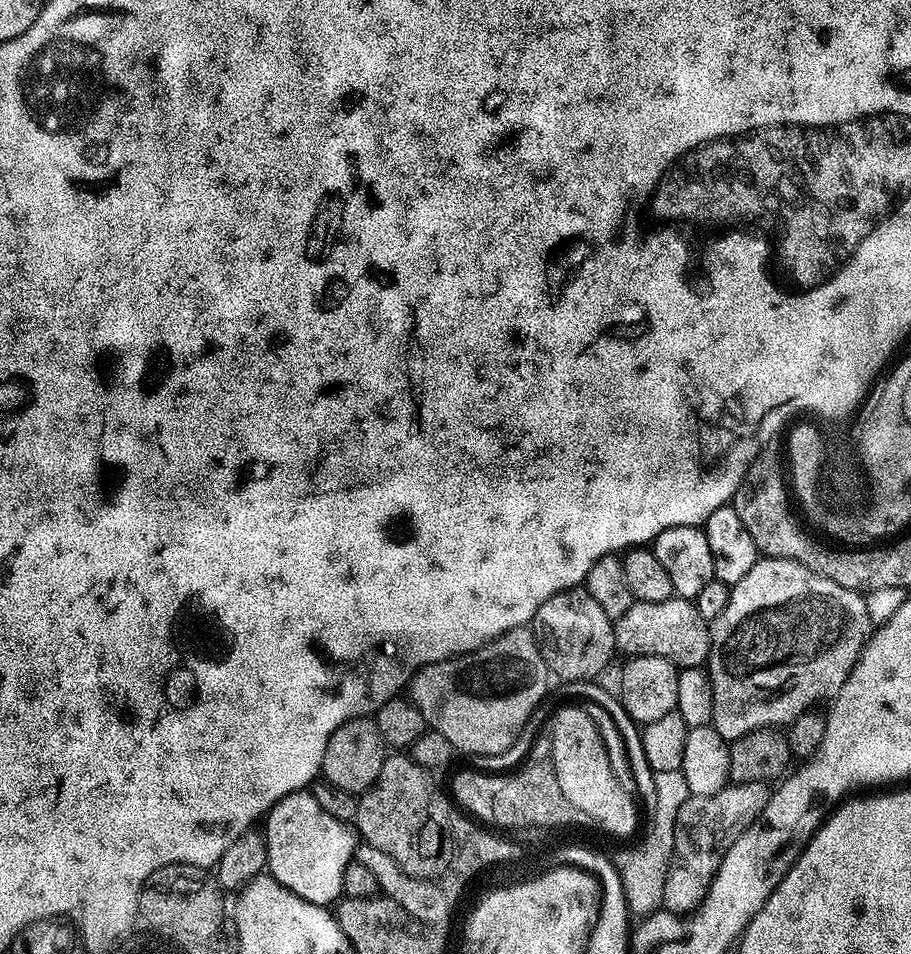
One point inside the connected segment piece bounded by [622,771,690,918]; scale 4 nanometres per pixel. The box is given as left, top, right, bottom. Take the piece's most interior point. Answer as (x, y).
(646, 875)

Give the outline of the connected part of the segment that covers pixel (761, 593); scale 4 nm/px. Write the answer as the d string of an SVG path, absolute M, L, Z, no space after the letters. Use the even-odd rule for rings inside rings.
M773 556L757 559L742 582L731 585L730 602L710 622L706 671L714 690L711 727L731 742L760 728L783 729L823 700L835 700L873 631L868 601L861 593L838 586L838 582L830 582L830 578L822 578L822 574L793 560Z

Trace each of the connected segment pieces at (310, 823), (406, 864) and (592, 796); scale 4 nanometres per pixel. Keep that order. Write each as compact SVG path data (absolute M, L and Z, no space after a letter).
M308 790L292 792L279 800L266 813L263 824L262 839L268 848L266 868L270 875L306 902L335 905L344 891L342 874L346 874L346 866L356 854L357 833L345 821L334 818L334 814L326 814Z
M385 755L378 778L357 799L354 828L363 843L378 846L378 850L386 850L386 854L390 854L390 858L394 858L394 862L398 862L398 866L406 870L406 874L430 880L440 877L442 870L446 869L446 864L451 858L452 846L443 831L443 815L431 799L428 789L430 781L424 778L426 771L427 768L418 766L418 762L414 762L411 755Z
M582 706L560 708L552 720L550 733L553 738L554 770L558 774L558 786L568 792L566 798L570 798L573 806L583 809L584 815L590 814L609 826L609 837L631 837L631 832L636 828L637 801L633 793L626 791L622 782L618 782L614 770L610 770L610 758L606 754L602 734L598 734L598 726L590 722L590 714L586 714Z

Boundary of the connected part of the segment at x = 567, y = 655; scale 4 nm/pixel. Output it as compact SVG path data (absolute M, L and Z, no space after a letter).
M583 586L567 588L546 598L534 614L530 631L536 637L549 673L564 680L588 680L598 675L618 652L613 620Z

